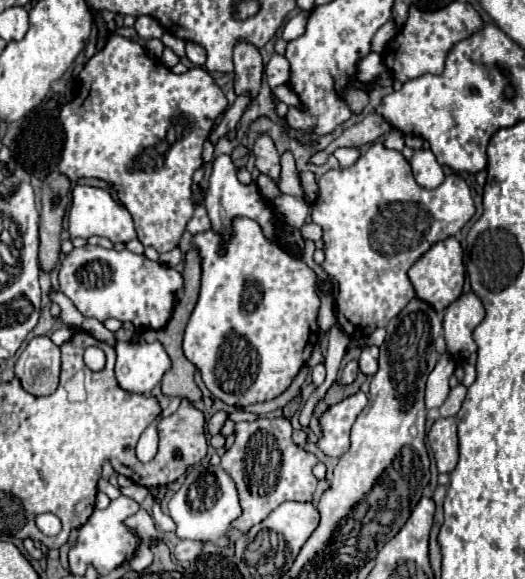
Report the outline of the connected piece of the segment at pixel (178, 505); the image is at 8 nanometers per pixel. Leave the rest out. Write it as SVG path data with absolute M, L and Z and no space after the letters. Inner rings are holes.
M208 467L206 471L214 473L214 477L216 477L216 481L218 481L218 497L216 497L214 505L212 505L210 509L204 509L204 511L192 511L192 509L190 509L190 503L188 503L186 495L188 495L190 485L198 481L198 471L192 469L192 471L186 475L186 479L184 479L180 491L174 493L174 497L172 497L170 503L168 503L170 517L172 517L174 523L176 523L176 535L178 535L180 539L202 539L202 541L206 541L206 543L226 545L226 543L228 543L226 531L230 529L232 519L236 519L236 517L240 515L240 503L238 503L236 485L234 485L234 481L232 481L220 467L216 467L216 469L214 469L214 467Z

